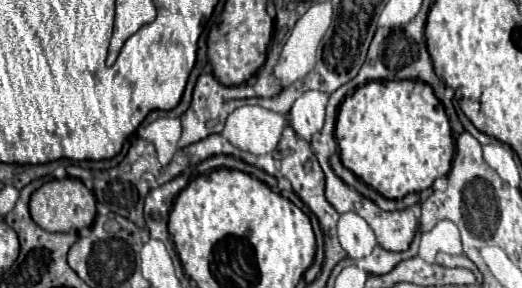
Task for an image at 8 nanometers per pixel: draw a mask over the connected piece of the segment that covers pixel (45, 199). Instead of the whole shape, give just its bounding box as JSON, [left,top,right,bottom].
[30,178,96,232]

